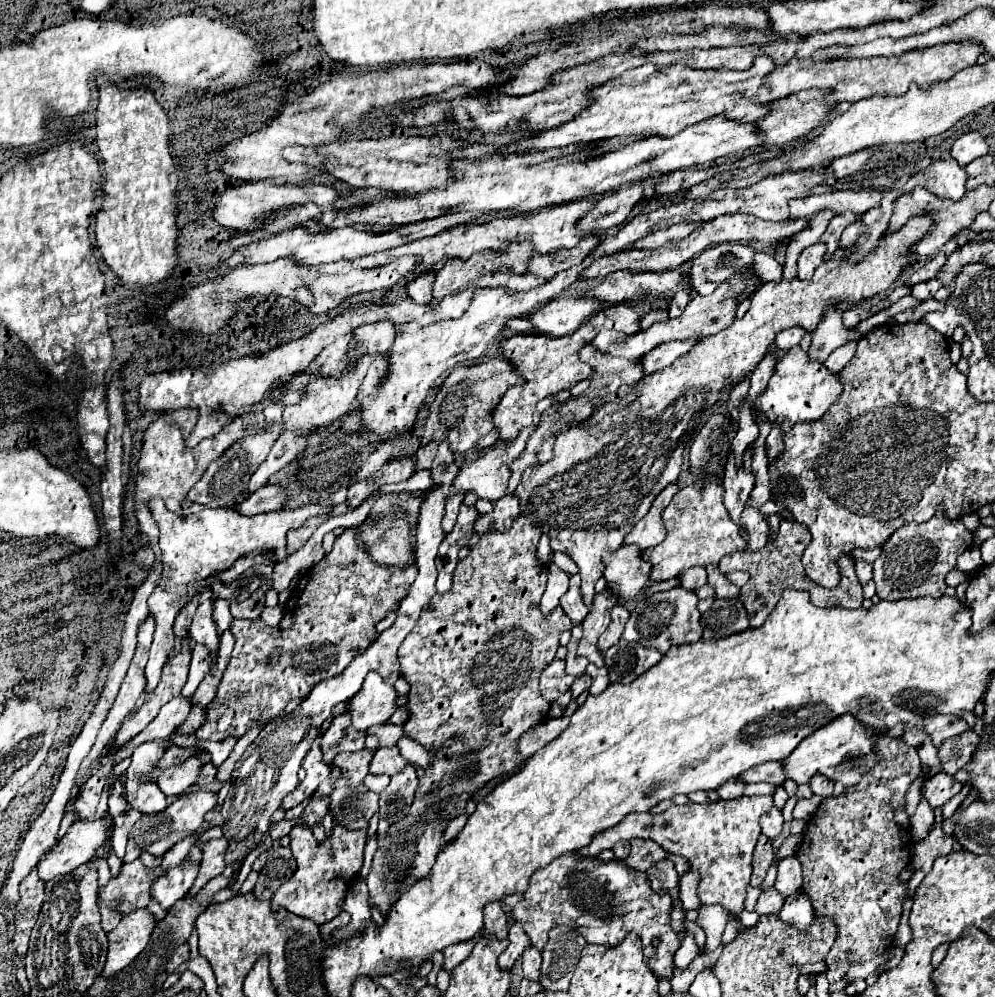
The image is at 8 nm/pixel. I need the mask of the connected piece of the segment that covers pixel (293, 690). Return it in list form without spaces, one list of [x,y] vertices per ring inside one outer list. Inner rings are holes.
[[[362,526],[344,530],[342,536],[336,538],[332,552],[306,570],[306,576],[300,576],[278,626],[270,628],[260,620],[232,620],[228,630],[234,634],[236,644],[216,696],[204,710],[206,722],[196,732],[198,740],[222,742],[228,736],[240,738],[252,726],[266,726],[268,722],[278,720],[288,702],[307,697],[322,676],[340,674],[362,648],[374,642],[376,624],[406,598],[418,568],[416,564],[404,570],[376,566],[370,560],[370,554],[356,544],[354,534],[360,530]],[[274,652],[280,652],[280,658],[276,666],[270,666],[268,658]],[[302,668],[306,668],[306,679],[298,677]],[[228,708],[234,708],[236,716],[232,726],[220,734],[216,722]]]

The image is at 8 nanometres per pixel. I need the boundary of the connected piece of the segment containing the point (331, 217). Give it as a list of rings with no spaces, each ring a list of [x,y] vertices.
[[[254,182],[254,184],[244,184],[244,186],[230,186],[228,190],[224,190],[216,202],[212,216],[224,228],[242,230],[242,228],[246,228],[246,224],[250,224],[250,220],[254,220],[254,216],[262,216],[262,212],[274,212],[280,206],[286,208],[286,204],[302,204],[302,202],[318,204],[322,208],[322,212],[326,212],[326,216],[322,216],[322,224],[326,224],[326,228],[330,228],[338,220],[338,214],[334,214],[334,208],[338,208],[342,212],[354,200],[352,200],[352,196],[338,198],[332,188],[322,186],[322,184],[292,186],[292,184],[274,184],[274,182]]]

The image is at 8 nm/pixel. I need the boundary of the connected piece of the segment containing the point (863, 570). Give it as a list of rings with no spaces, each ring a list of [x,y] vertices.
[[[856,560],[856,574],[858,574],[860,582],[866,584],[872,578],[872,564],[868,564],[866,560]]]

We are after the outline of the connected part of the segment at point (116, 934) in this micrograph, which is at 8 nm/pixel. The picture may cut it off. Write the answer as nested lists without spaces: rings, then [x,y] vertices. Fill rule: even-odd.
[[[148,908],[126,914],[120,924],[108,934],[110,948],[102,976],[114,976],[128,964],[132,964],[144,952],[154,926],[156,918]]]

